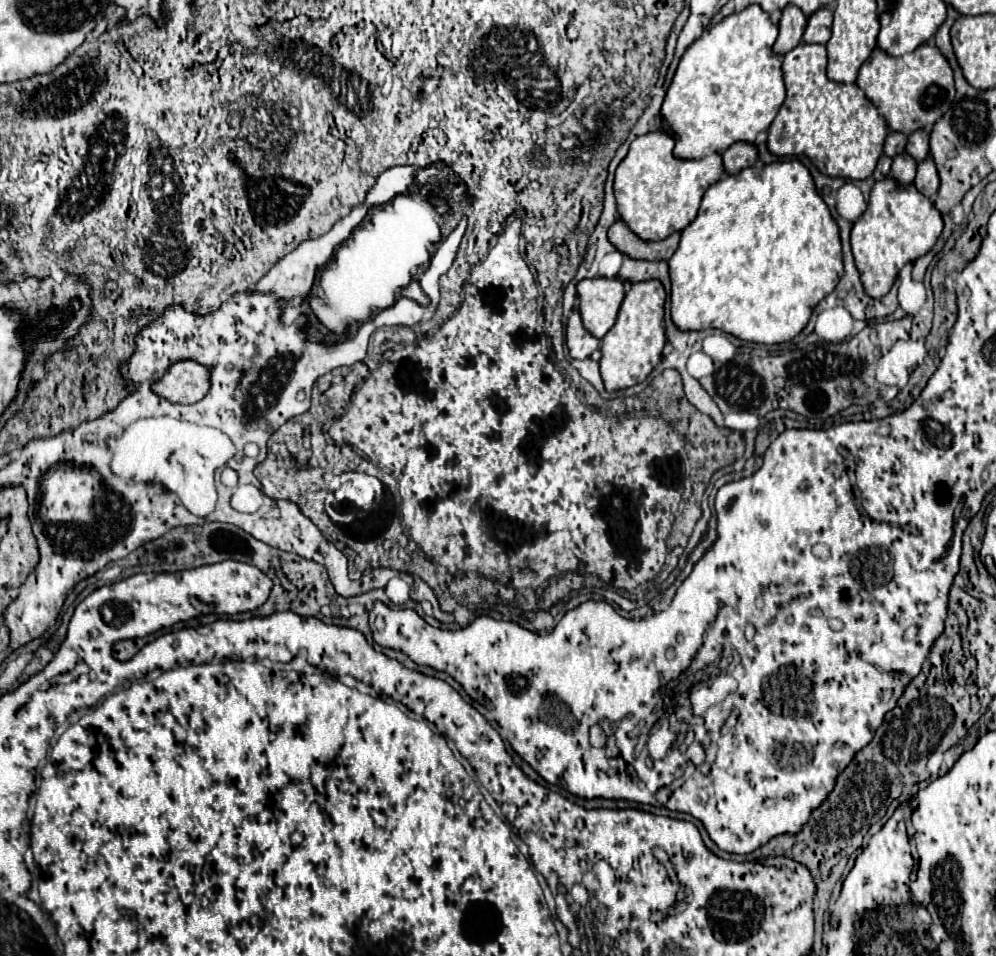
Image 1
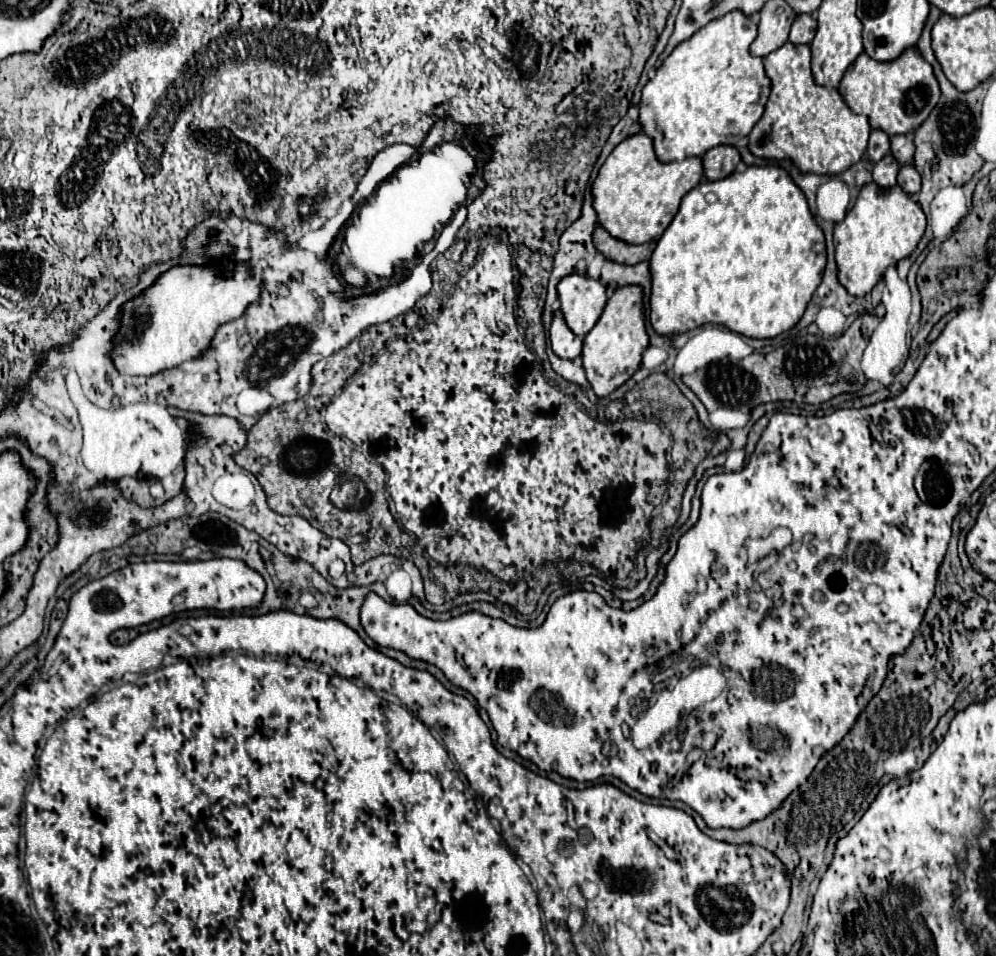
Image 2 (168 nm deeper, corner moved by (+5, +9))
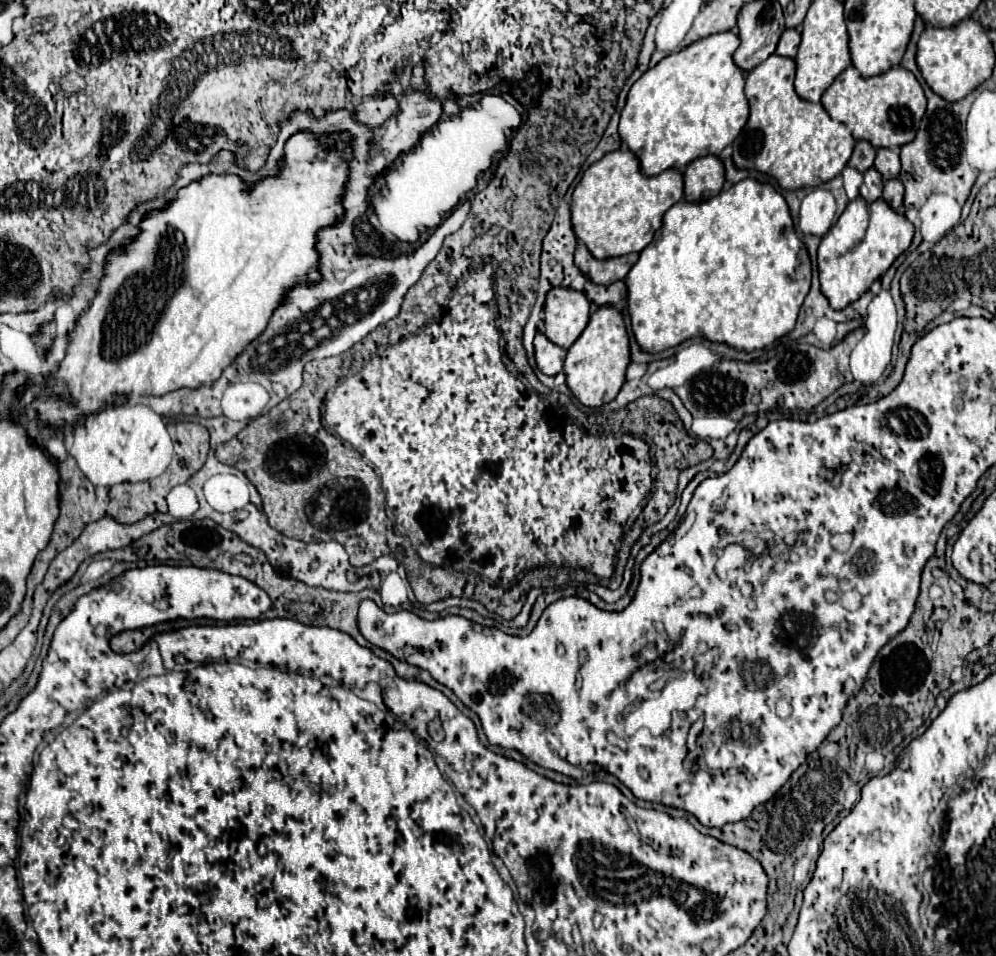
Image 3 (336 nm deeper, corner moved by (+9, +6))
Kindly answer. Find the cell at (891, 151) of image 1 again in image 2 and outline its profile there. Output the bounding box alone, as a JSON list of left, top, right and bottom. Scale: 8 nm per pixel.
[869,129,891,163]

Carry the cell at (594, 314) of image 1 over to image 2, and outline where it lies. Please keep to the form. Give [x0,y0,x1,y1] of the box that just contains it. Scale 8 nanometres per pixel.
[557,273,607,337]

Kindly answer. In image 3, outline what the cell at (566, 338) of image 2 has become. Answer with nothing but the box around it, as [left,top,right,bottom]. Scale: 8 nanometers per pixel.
[533,328,567,376]

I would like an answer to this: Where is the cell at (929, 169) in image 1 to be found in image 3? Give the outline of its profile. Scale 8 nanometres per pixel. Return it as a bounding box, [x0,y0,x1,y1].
[881,178,903,210]

